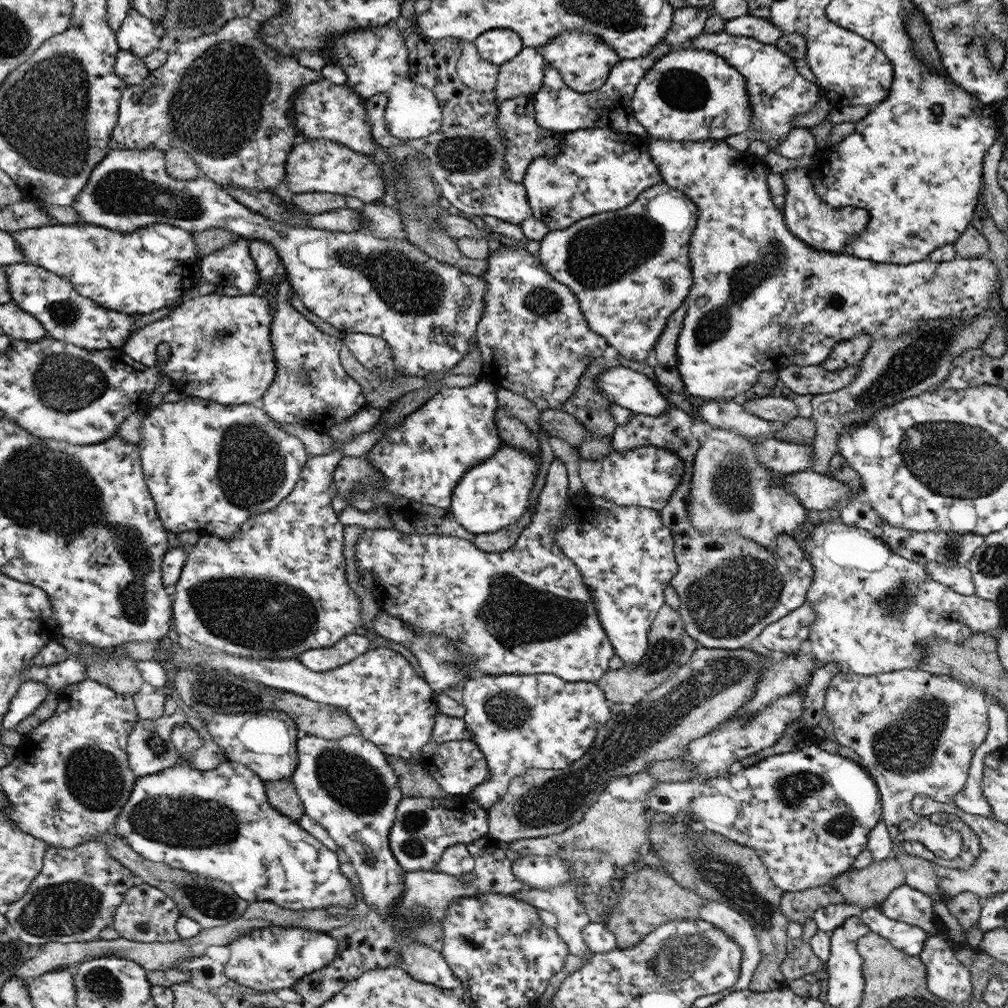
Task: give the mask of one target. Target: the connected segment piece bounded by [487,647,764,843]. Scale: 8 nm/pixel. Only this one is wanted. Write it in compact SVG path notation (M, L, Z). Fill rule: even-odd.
M696 648L687 662L680 666L661 686L652 690L645 700L625 707L619 714L611 714L611 720L600 728L599 735L591 744L591 750L582 759L575 760L570 766L560 770L529 768L510 782L507 795L504 795L489 813L490 838L505 843L518 839L547 837L549 834L564 832L568 827L578 824L586 811L606 792L607 783L619 776L644 772L651 763L672 760L681 756L693 740L708 735L724 724L744 703L756 696L756 688L763 679L764 654L754 649L724 650L722 648Z

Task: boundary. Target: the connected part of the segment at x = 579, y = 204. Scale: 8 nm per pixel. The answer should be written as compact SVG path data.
M588 128L567 133L559 148L562 148L562 151L557 155L544 155L532 160L522 181L524 186L527 186L528 201L531 202L534 219L544 221L552 231L566 230L578 220L601 213L625 209L635 203L640 194L655 187L657 183L663 183L659 165L651 156L646 137L639 138L604 128Z

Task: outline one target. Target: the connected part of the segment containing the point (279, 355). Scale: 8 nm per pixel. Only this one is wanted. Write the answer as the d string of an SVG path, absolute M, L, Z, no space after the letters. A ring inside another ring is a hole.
M287 274L285 276L286 281L275 285L278 308L270 325L277 375L259 405L277 422L300 424L302 428L328 434L334 427L346 423L352 416L356 416L364 408L368 410L370 406L362 385L342 364L340 349L344 342L318 329L292 307L288 294L290 290L295 292L295 289L291 281L287 280Z

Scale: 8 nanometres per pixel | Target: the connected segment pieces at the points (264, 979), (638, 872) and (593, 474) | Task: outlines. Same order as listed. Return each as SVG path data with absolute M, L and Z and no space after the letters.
M297 926L255 928L227 944L230 958L223 971L228 978L257 991L292 988L304 975L331 964L338 955L339 943L329 932L298 928Z
M652 867L630 868L630 874L623 880L619 888L623 893L619 902L611 910L606 927L615 934L617 946L620 949L631 949L644 936L656 930L658 925L671 920L699 920L699 908L706 903L695 892L682 888L676 884L664 871L657 871Z
M638 446L624 453L612 450L606 457L579 461L579 475L588 493L614 504L640 505L658 511L667 506L675 488L684 480L684 474L686 463L683 458L658 446Z

